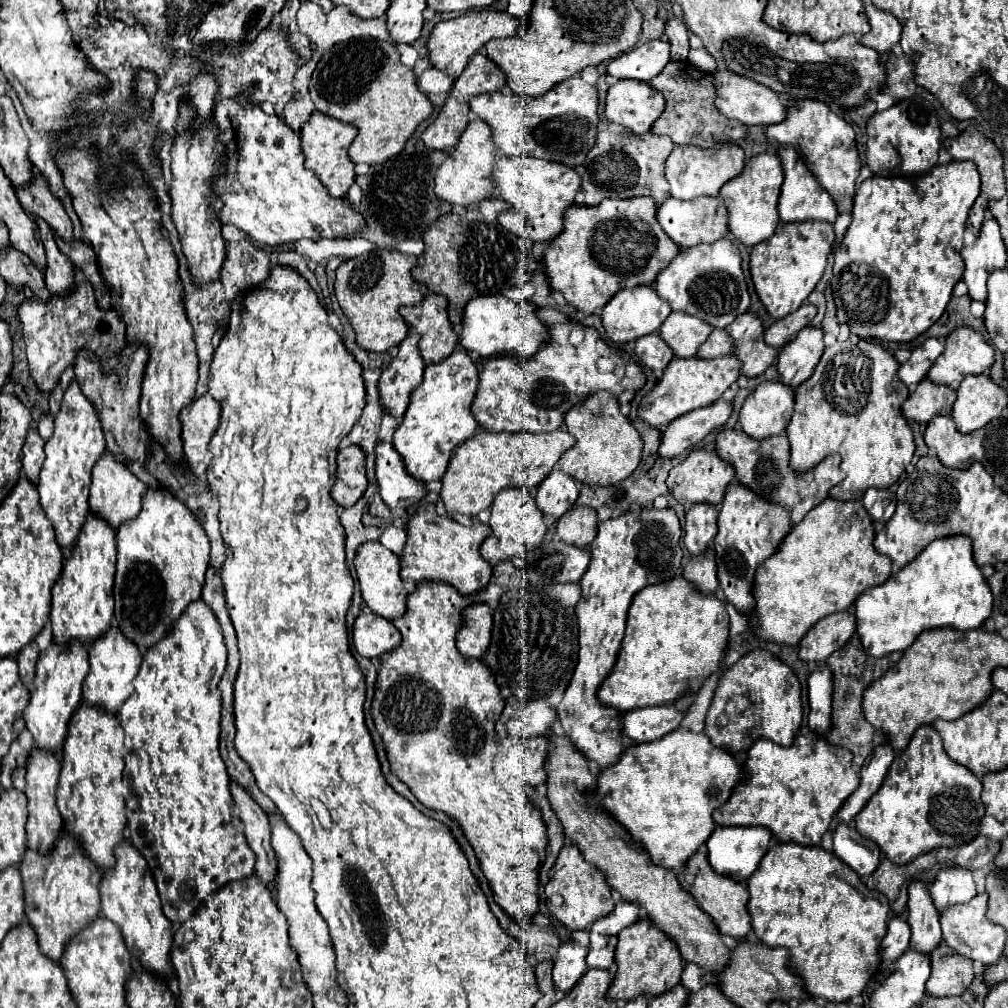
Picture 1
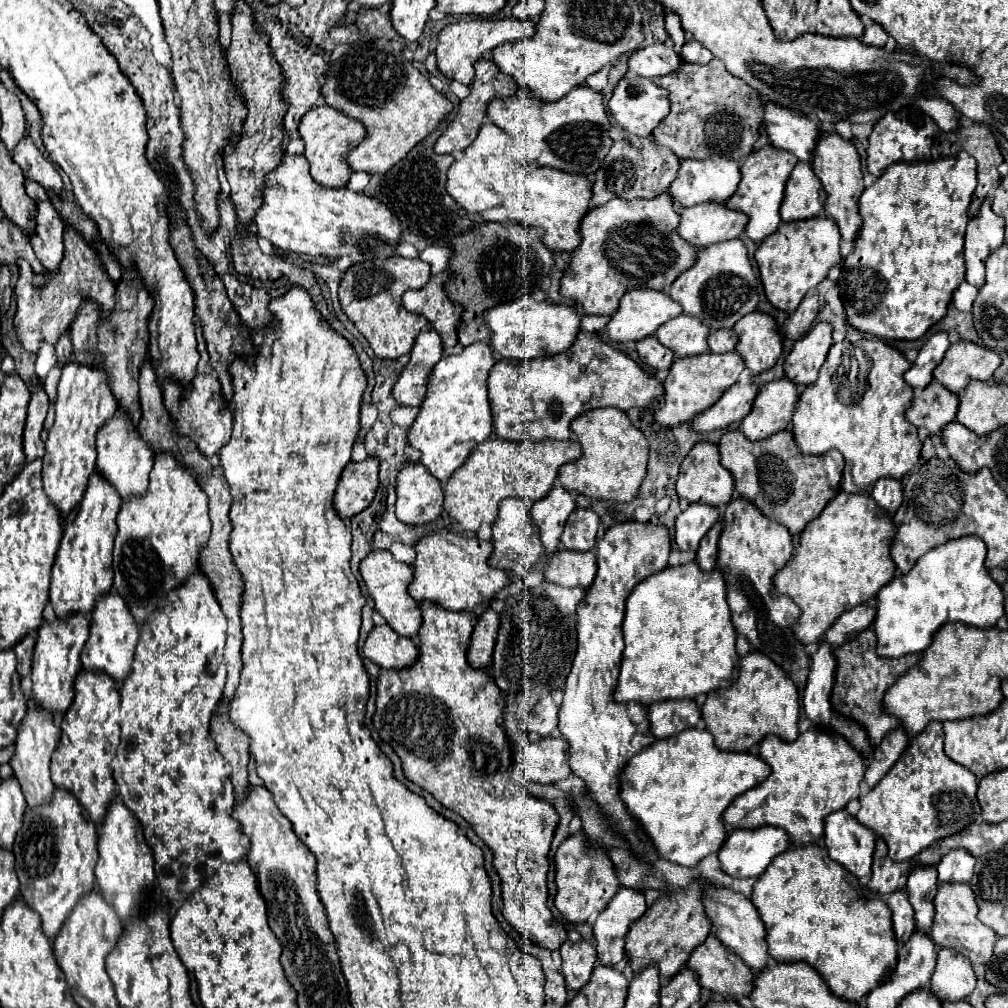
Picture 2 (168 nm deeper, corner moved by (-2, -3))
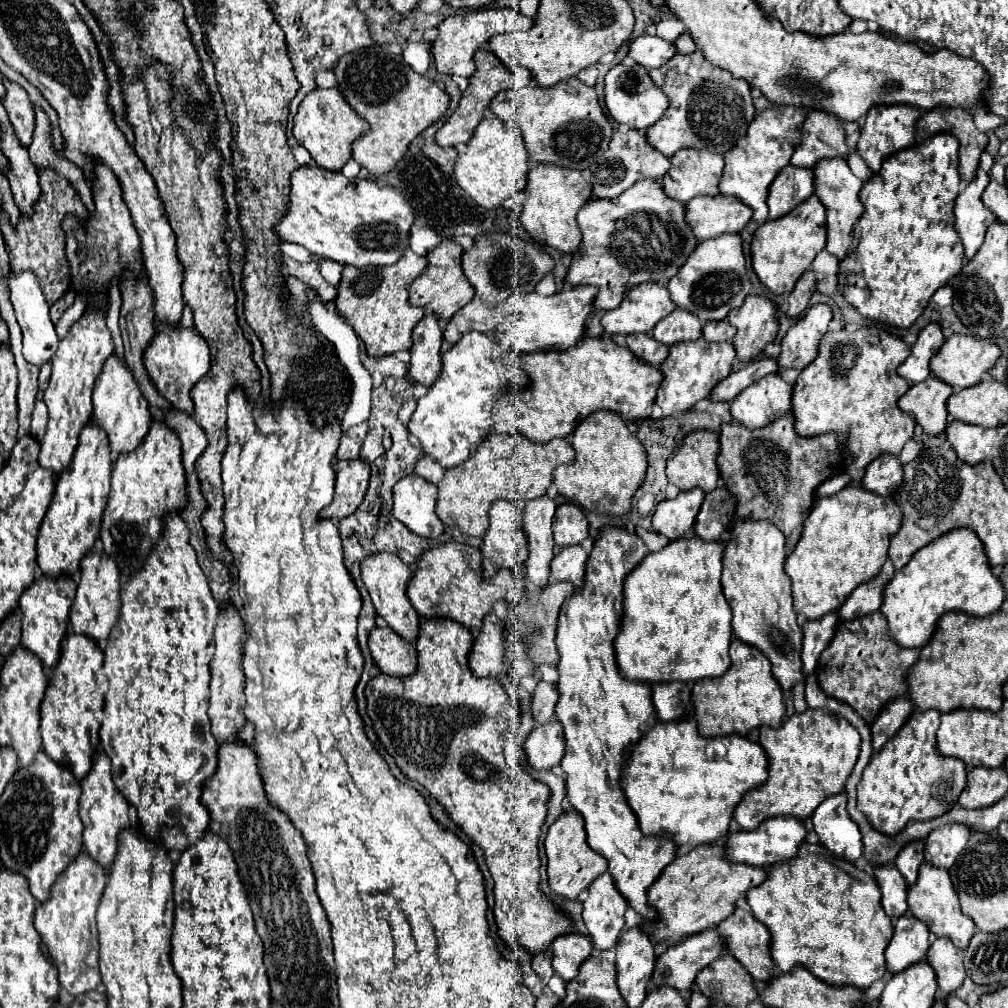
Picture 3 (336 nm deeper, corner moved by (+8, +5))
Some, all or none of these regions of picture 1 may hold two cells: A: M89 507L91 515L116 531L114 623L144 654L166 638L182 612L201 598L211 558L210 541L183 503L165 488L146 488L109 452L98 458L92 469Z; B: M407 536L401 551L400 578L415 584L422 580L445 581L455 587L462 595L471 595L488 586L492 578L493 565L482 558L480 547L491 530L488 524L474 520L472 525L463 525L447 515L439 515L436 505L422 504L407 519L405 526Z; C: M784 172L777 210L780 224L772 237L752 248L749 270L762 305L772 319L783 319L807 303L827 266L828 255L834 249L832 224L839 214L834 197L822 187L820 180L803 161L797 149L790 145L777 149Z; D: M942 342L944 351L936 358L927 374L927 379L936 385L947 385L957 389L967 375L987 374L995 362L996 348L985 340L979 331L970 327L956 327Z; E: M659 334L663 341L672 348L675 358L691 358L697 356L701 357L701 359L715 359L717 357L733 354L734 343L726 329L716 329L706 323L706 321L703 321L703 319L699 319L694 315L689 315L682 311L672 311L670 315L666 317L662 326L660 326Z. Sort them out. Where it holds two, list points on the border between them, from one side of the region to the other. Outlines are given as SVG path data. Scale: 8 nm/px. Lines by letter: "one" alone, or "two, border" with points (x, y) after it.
A: two, border (147, 488), (141, 498), (137, 514), (132, 519), (127, 520), (116, 531)
B: one
C: two, border (780, 222), (802, 223), (805, 220), (824, 220), (831, 224)
D: one
E: two, border (715, 328), (697, 348), (697, 355)

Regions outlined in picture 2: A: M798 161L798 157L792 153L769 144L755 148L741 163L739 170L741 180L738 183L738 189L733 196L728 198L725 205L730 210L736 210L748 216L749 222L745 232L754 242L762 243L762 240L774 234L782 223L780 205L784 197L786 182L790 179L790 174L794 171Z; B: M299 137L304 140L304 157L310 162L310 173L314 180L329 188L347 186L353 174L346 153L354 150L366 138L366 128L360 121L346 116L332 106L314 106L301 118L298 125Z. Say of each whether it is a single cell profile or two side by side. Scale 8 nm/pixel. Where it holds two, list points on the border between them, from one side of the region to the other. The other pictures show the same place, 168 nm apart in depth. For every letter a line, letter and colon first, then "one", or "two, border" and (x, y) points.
A: one
B: one

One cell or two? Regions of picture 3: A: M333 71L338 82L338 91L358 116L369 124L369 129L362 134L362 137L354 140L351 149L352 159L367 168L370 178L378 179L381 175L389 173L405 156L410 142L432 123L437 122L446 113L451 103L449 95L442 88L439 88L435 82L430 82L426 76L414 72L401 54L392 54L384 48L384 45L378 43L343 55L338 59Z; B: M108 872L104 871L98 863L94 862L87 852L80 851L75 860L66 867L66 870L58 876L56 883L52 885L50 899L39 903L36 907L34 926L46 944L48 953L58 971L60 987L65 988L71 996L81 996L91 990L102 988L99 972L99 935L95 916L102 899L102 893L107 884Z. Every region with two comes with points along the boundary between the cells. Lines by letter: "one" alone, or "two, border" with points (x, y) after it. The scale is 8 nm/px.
A: one
B: one

